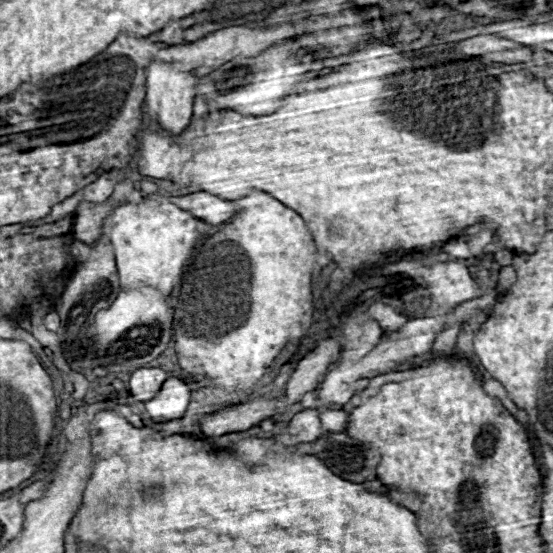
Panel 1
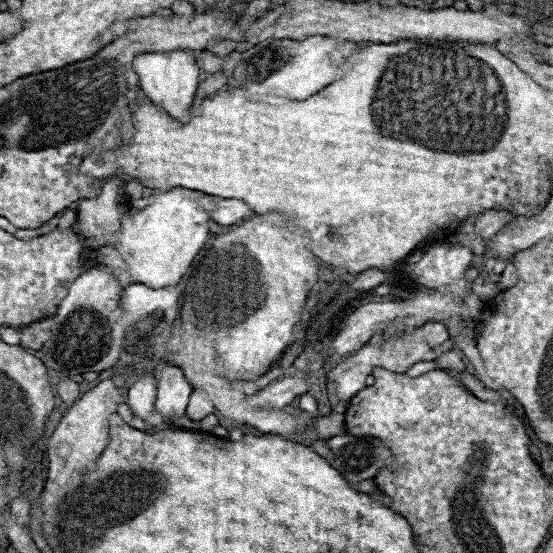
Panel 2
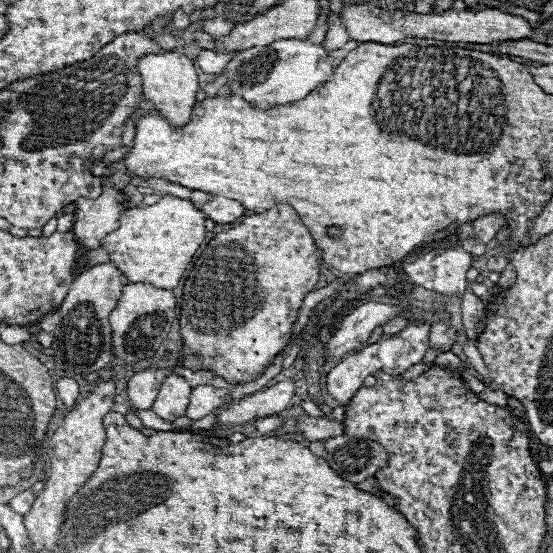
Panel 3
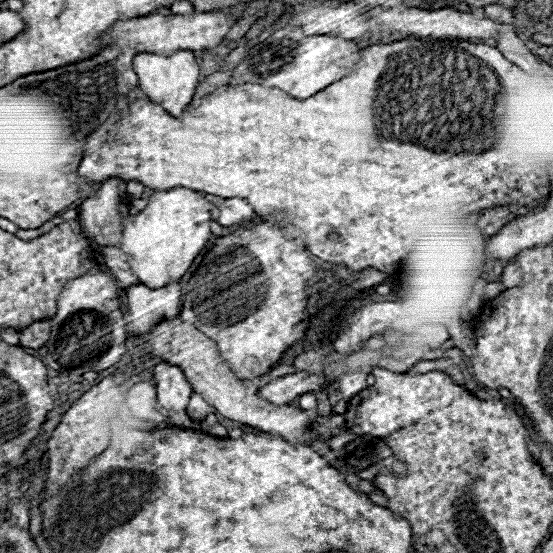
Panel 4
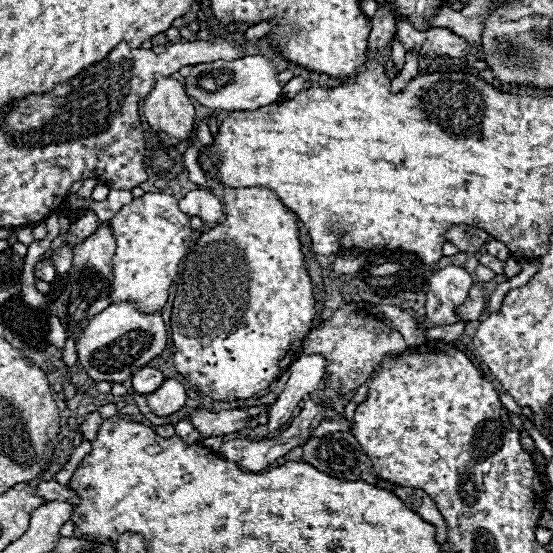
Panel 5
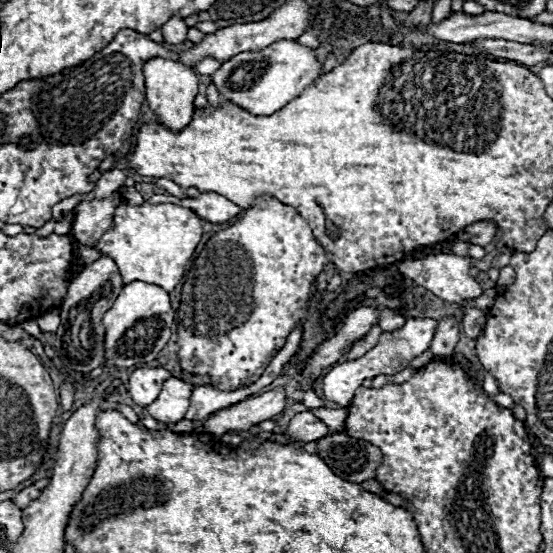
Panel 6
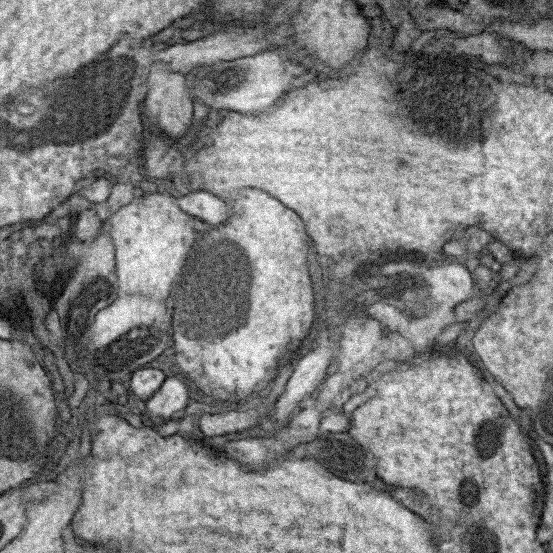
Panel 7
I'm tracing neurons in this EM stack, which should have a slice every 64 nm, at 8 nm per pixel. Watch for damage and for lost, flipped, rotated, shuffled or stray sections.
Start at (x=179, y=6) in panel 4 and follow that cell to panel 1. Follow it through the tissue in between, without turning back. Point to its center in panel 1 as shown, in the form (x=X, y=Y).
(x=172, y=34)

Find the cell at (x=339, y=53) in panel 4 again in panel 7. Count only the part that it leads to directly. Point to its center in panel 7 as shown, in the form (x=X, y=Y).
(x=250, y=86)

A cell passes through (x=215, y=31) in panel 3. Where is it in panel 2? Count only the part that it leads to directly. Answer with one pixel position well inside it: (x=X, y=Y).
(x=228, y=29)

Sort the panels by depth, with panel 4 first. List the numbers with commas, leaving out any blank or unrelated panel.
4, 2, 3, 6, 1, 7, 5

